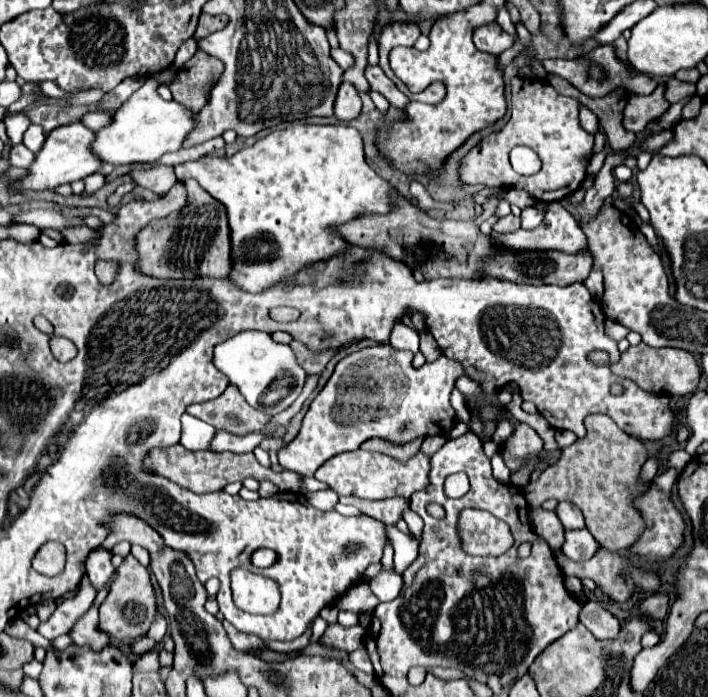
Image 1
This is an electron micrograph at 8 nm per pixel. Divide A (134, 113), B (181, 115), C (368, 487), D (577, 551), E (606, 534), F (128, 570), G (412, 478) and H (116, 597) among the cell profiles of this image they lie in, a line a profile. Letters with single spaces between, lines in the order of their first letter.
A B
C G
D
E
F H

